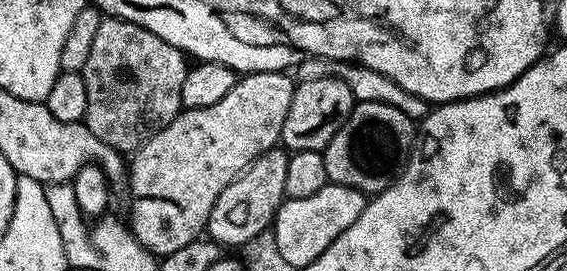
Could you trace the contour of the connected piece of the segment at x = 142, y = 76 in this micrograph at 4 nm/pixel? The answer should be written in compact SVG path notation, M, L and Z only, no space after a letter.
M102 19L100 30L96 30L96 38L88 54L88 62L84 62L81 71L84 87L88 90L88 110L84 121L88 130L92 130L92 134L96 134L100 142L112 146L118 152L137 152L144 141L164 130L164 126L168 126L168 122L175 120L178 113L183 111L182 91L187 71L187 57L176 46L164 42L164 38L152 34L152 30L136 26L127 20Z

